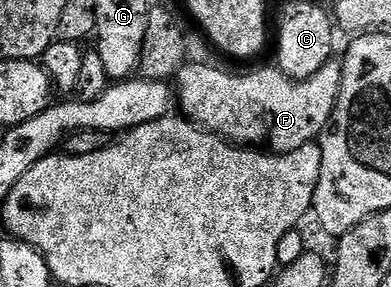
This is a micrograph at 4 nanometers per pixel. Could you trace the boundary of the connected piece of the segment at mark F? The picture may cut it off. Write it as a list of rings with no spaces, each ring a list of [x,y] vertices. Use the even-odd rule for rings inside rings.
[[[333,60],[327,62],[314,76],[310,76],[304,82],[295,82],[293,78],[287,78],[278,68],[272,70],[252,70],[249,74],[227,74],[216,66],[203,66],[196,62],[180,67],[179,74],[174,82],[178,87],[178,110],[184,118],[193,125],[209,134],[216,134],[224,141],[235,144],[240,148],[260,148],[263,142],[269,142],[271,153],[289,154],[306,144],[316,142],[328,122],[332,119],[332,113],[336,107],[338,92],[342,80],[342,68],[340,62]]]

